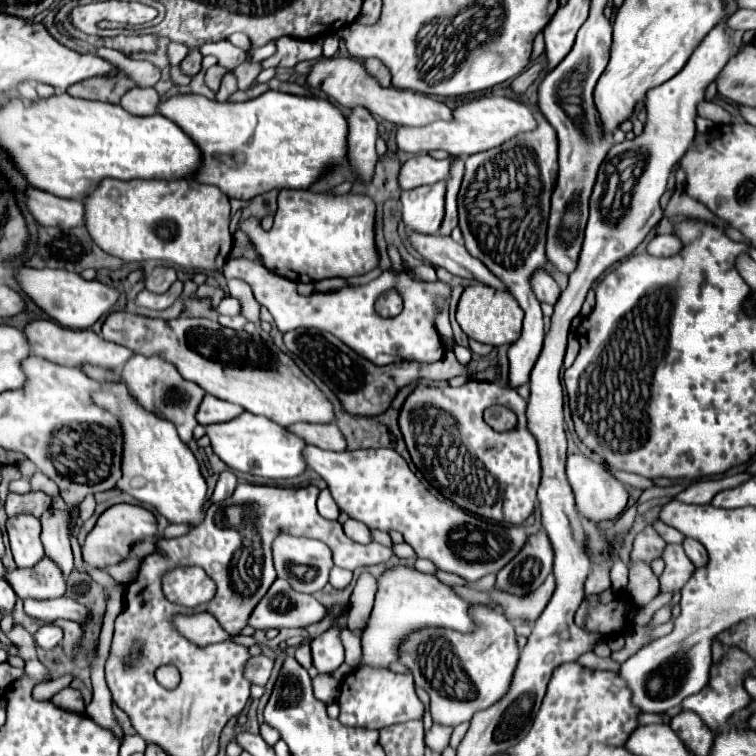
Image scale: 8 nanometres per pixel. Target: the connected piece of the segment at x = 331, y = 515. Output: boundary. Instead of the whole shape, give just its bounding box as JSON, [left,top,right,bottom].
[318,488,340,520]

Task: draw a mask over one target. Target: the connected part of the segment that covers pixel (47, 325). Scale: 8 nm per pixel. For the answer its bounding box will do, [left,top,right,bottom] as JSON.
[24,320,134,370]

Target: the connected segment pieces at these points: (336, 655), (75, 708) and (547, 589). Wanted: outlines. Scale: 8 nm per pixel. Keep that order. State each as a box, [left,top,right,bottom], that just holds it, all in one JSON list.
[[312,628,344,674],[52,688,84,712],[490,574,556,624]]

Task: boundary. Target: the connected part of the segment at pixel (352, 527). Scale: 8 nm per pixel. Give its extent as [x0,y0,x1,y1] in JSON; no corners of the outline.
[344,520,372,544]

